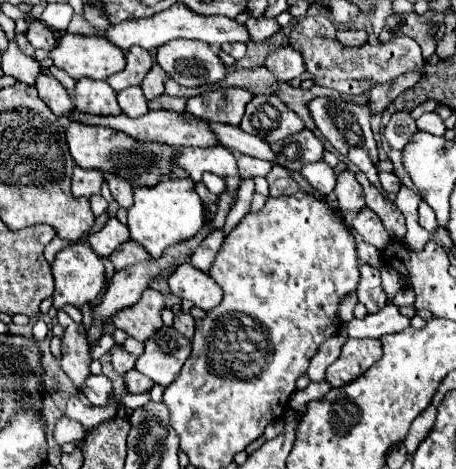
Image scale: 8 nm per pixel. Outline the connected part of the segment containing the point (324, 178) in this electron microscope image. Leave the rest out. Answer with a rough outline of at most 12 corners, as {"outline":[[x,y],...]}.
{"outline":[[323,160],[301,174],[323,196],[335,188],[333,168]]}

